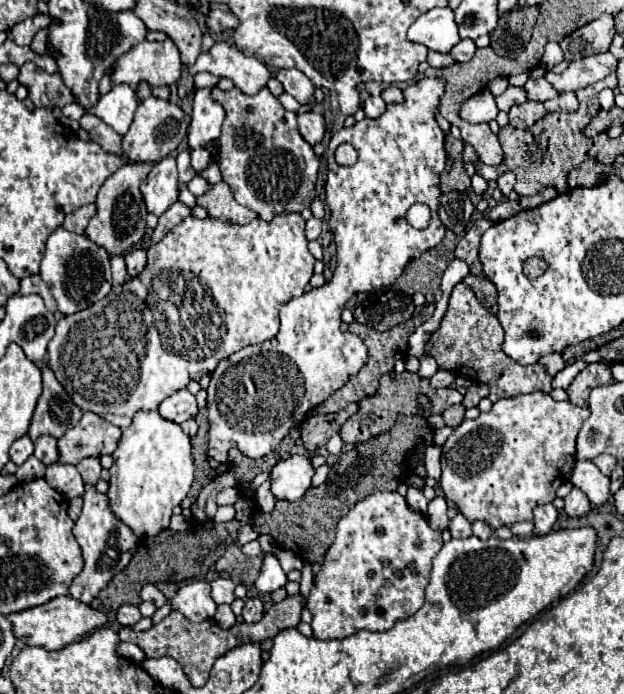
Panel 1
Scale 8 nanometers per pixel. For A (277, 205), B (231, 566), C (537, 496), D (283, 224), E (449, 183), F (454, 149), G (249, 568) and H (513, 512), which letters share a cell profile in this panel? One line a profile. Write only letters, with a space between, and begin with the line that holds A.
A
B G
C H
D
E F

